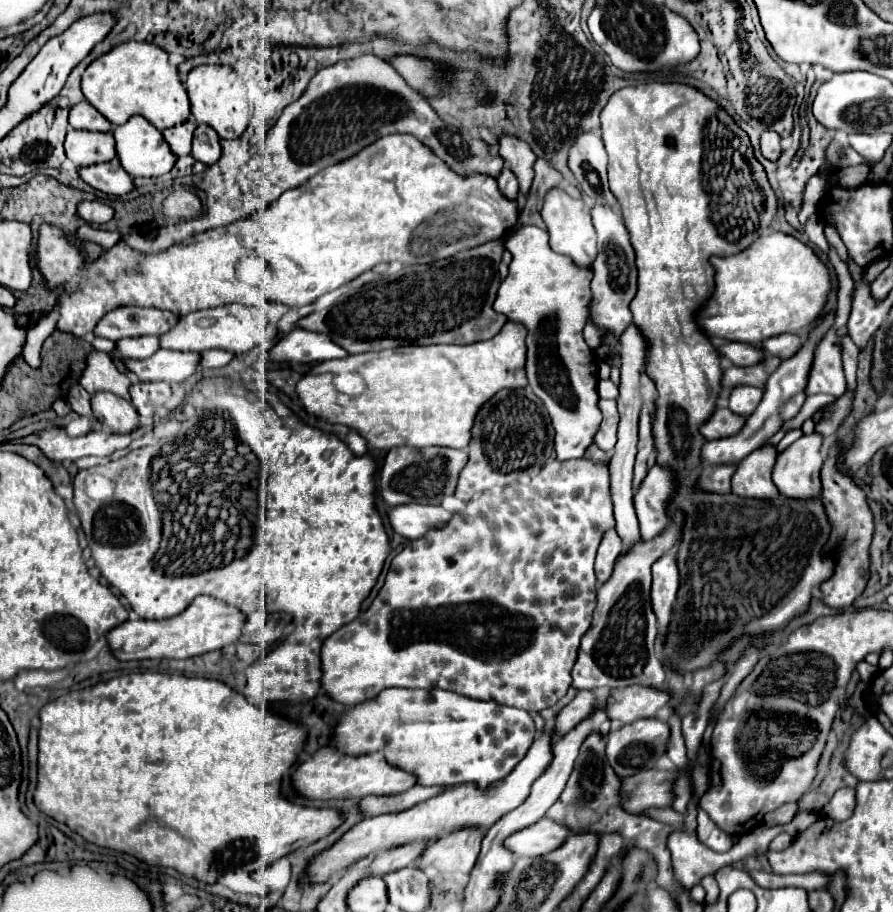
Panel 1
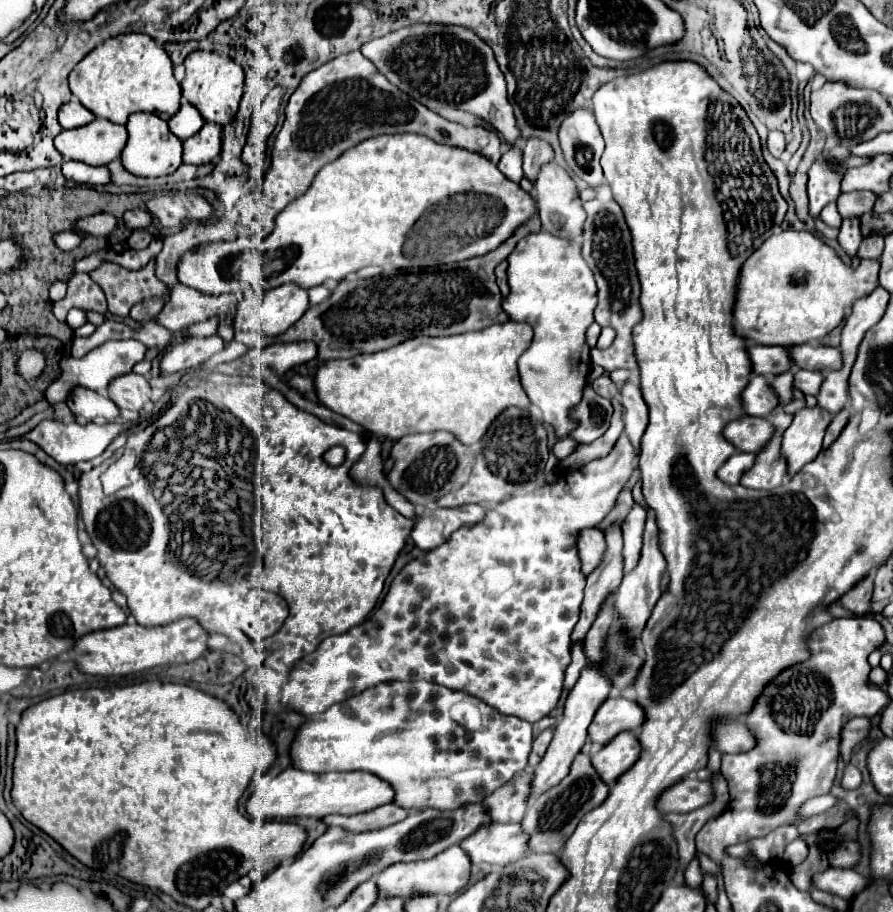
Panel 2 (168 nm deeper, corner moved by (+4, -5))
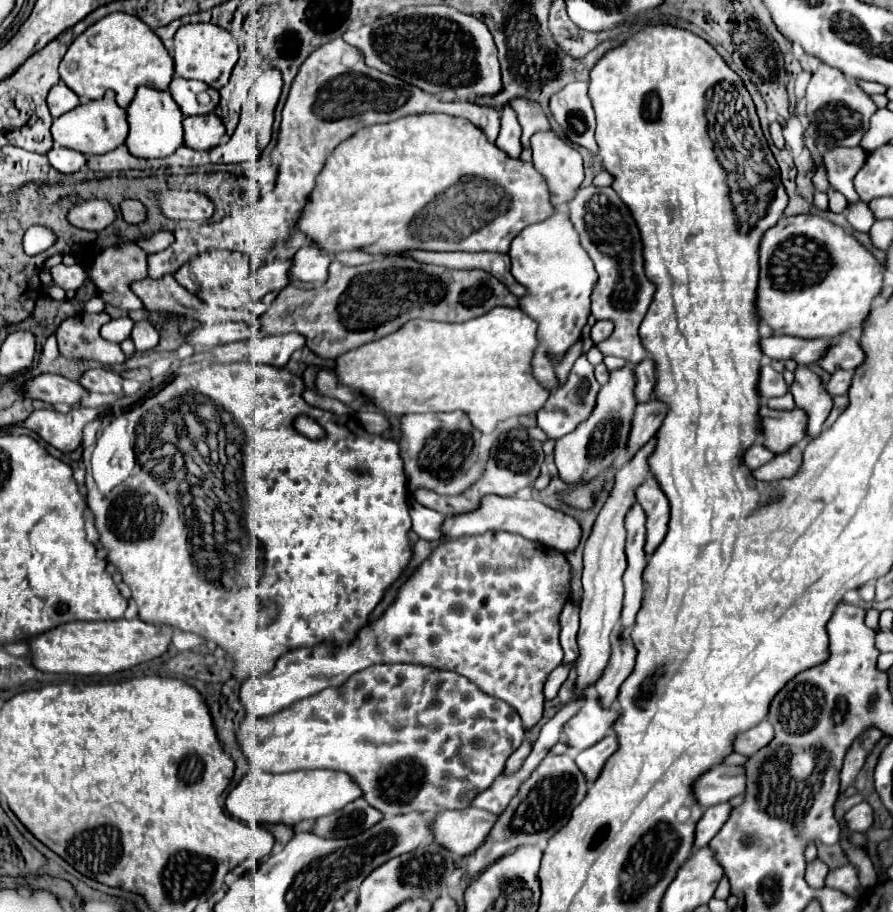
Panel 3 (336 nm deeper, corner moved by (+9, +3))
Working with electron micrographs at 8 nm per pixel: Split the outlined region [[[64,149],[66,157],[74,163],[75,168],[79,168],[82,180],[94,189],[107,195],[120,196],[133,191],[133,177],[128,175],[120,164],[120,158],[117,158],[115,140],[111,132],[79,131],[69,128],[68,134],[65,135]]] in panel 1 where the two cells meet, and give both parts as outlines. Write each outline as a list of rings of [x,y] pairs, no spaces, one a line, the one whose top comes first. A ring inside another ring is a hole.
[[[69,128],[65,135],[65,154],[75,168],[90,167],[117,157],[111,132],[79,131]]]
[[[120,158],[112,161],[79,168],[83,181],[107,195],[126,195],[133,191],[135,184],[133,177],[128,175],[120,164]]]

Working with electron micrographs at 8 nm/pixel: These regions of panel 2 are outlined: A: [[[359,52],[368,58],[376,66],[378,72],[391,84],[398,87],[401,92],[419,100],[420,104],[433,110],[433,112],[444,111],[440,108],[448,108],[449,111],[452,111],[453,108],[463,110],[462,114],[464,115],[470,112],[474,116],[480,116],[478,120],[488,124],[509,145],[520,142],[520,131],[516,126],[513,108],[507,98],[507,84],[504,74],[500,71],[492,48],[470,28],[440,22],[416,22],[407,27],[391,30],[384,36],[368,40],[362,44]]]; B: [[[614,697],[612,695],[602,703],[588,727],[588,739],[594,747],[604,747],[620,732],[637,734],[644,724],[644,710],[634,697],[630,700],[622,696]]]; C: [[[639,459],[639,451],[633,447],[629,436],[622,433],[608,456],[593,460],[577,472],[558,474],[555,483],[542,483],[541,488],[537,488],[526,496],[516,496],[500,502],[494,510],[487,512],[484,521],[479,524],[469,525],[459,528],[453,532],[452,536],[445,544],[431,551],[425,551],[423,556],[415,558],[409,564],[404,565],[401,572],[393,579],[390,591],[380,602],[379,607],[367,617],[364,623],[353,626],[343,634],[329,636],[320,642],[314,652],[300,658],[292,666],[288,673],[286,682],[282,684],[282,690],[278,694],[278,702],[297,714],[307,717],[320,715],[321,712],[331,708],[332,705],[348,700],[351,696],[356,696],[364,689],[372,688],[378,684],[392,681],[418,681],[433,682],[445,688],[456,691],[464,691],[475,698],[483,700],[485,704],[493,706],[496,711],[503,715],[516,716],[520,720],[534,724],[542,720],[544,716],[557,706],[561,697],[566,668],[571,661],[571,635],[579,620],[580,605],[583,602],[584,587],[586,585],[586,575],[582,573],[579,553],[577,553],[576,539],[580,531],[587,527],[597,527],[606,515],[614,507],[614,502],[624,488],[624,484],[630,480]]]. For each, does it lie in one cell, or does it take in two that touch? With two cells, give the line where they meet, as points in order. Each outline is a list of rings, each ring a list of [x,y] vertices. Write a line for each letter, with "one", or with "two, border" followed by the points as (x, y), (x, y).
A: one
B: one
C: one

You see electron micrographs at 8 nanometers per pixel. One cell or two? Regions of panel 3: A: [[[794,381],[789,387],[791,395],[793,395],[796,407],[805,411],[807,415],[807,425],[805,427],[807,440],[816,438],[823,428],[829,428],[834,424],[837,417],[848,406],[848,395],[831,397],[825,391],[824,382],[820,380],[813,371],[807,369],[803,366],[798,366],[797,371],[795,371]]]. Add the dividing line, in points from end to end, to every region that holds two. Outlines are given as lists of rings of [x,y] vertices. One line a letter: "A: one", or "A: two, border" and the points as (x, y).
A: two, border (834, 397), (832, 408), (823, 422), (824, 427)

